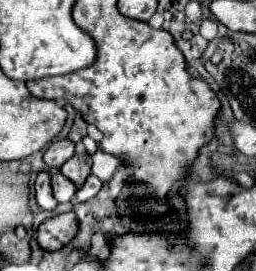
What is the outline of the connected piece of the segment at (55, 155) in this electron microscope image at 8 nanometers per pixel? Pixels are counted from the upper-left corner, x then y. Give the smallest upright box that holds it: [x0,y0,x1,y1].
[43,139,75,169]

